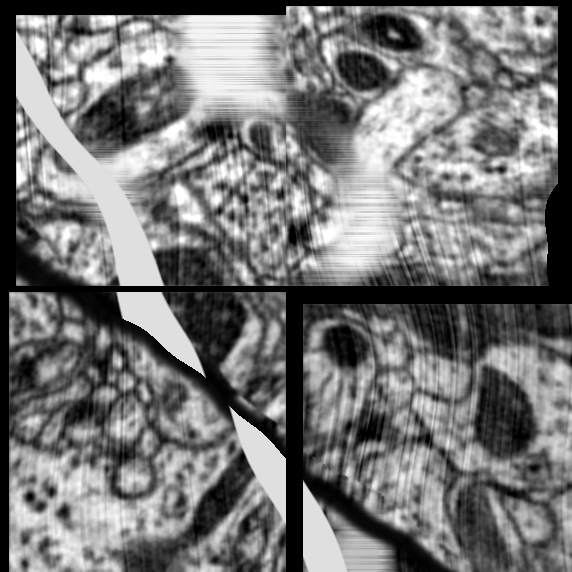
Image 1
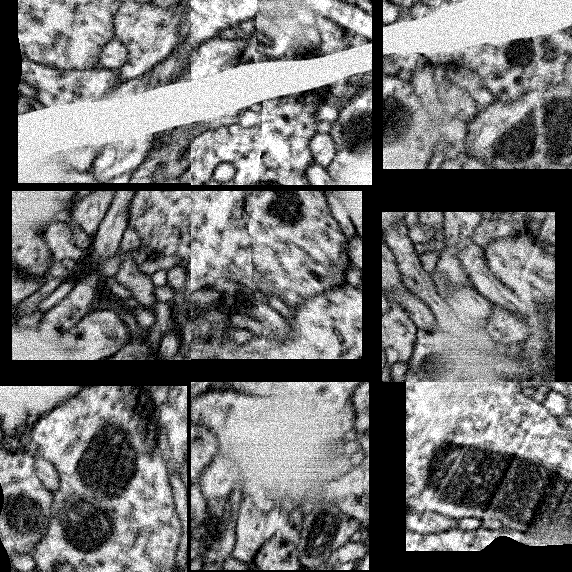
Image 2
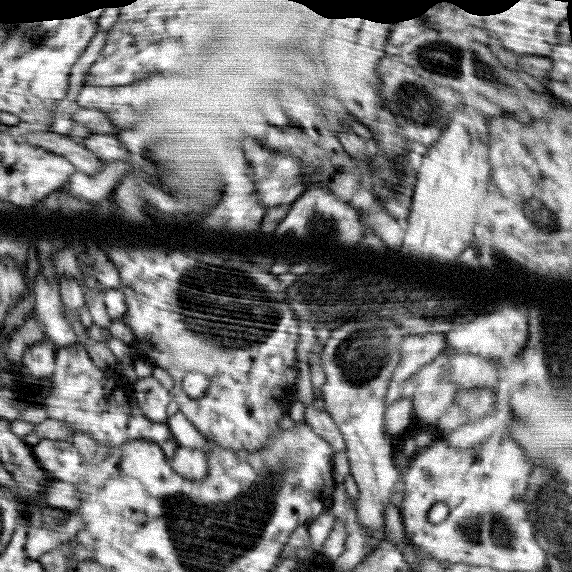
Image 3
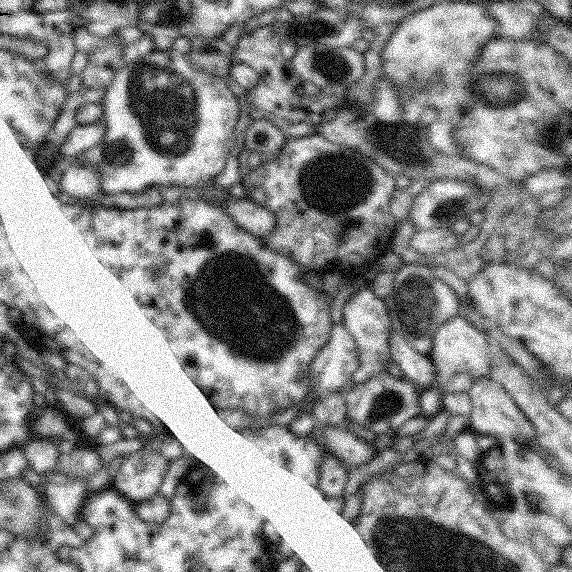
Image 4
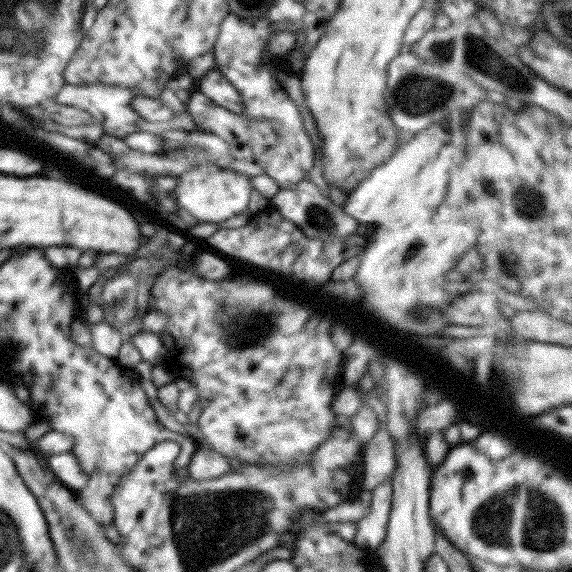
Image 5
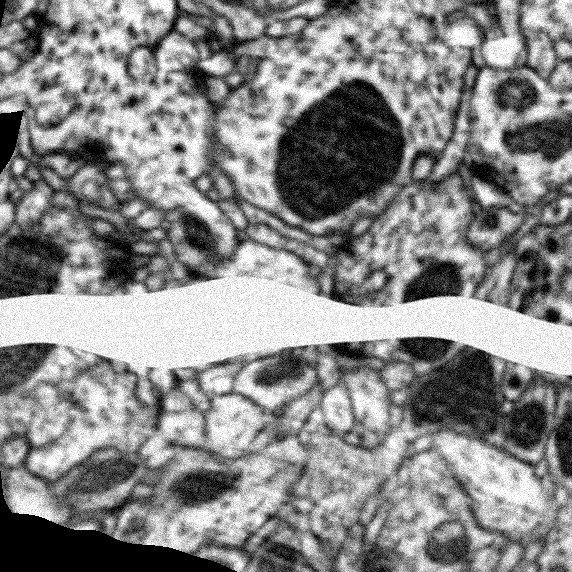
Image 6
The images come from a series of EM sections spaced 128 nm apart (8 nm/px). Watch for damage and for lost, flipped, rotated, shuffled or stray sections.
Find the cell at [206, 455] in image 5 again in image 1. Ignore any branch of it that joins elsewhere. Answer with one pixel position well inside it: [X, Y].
[134, 477]

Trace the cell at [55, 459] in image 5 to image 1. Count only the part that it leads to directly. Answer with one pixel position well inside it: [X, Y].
[173, 548]

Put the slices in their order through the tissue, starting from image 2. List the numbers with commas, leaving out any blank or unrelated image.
2, 4, 6, 1, 3, 5

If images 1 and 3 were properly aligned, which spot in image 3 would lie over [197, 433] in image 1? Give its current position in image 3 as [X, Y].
[222, 420]

